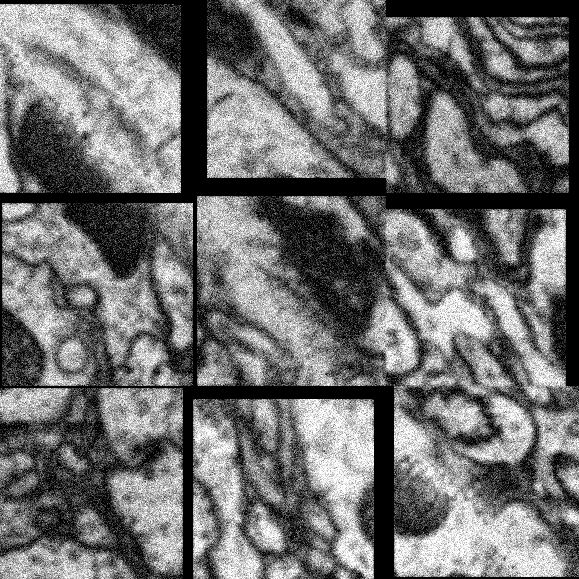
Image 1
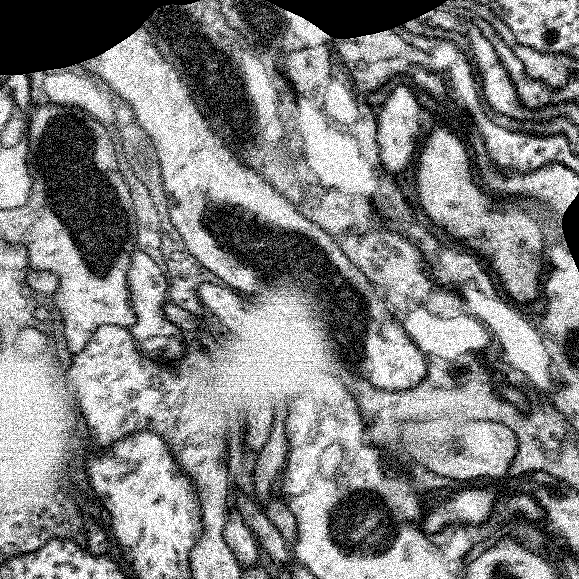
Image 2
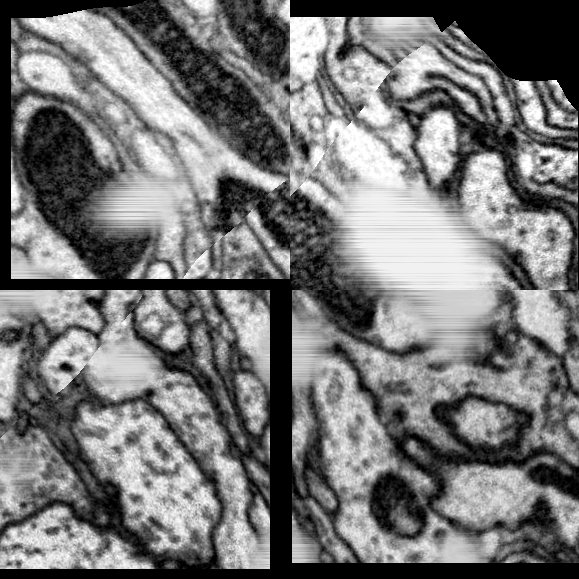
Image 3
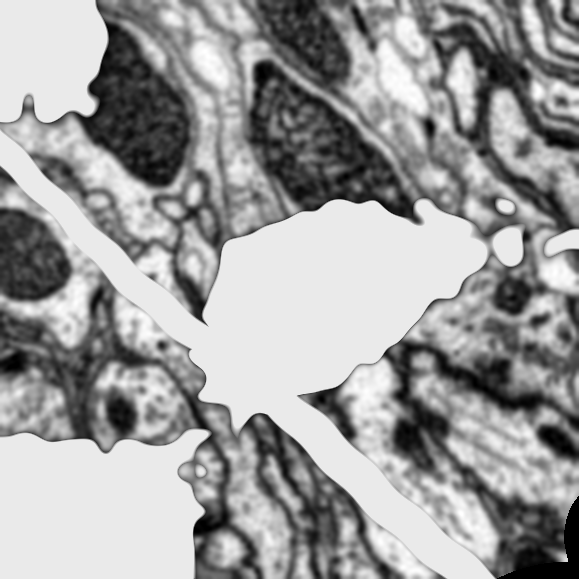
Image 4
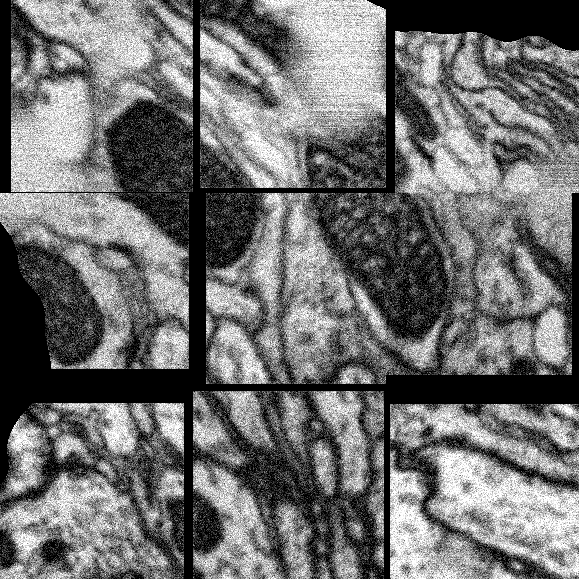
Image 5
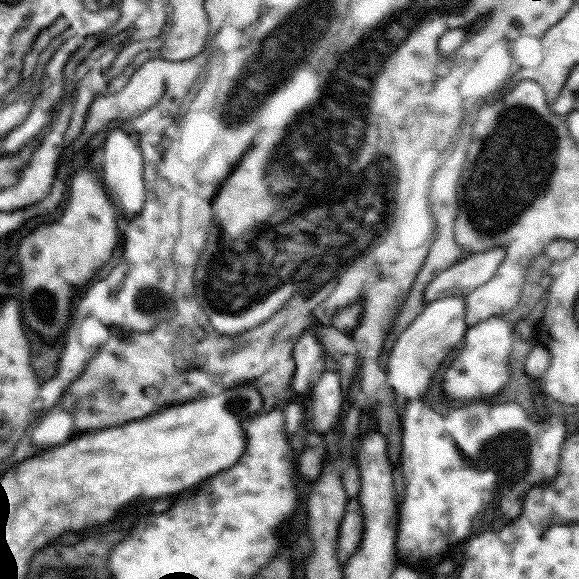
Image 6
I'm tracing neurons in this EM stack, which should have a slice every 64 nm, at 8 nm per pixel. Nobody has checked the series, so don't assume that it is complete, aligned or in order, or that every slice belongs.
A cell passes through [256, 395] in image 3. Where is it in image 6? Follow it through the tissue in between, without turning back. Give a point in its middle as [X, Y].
[325, 396]

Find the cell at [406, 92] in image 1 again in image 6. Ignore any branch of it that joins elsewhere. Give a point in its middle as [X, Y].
[123, 171]

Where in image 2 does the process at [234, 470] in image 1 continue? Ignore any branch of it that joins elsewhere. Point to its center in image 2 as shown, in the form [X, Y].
[121, 393]

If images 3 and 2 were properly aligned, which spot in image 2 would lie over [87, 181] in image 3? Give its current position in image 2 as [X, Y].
[86, 177]

